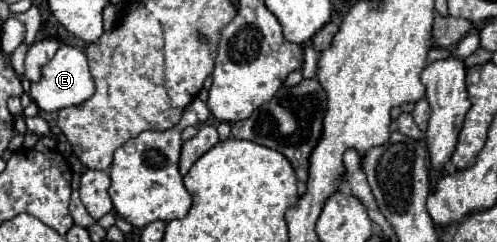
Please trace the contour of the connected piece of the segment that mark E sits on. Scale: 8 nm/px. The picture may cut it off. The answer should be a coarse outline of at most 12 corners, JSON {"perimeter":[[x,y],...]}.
{"perimeter":[[63,44],[31,82],[39,110],[93,96],[85,52]]}

